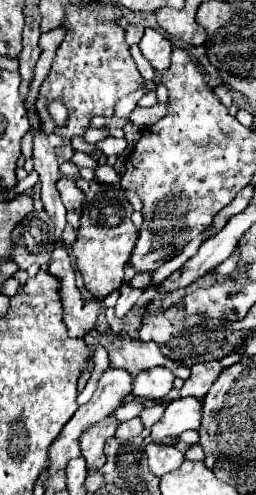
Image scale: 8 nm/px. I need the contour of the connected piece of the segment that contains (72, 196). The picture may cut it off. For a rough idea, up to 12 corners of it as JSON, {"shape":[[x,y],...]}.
{"shape":[[59,178],[57,190],[67,222],[77,230],[83,194],[71,178]]}

